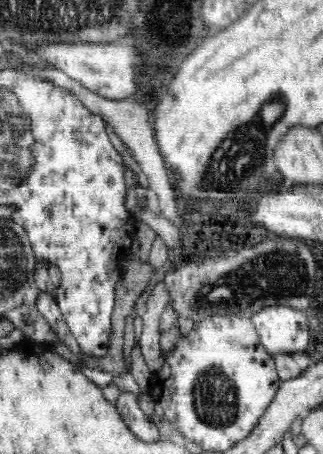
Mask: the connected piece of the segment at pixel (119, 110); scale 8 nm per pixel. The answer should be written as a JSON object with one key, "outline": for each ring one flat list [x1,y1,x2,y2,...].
{"outline":[[24,65,21,71,26,73,31,73,31,75,47,77,50,81,53,81,55,86,61,87,74,95,84,107,88,108,92,113,100,115,102,119,110,127,110,132,116,142,120,140,122,143,126,144,132,151,133,157,137,161,140,169,146,175,146,179,149,183,149,188,158,195,158,202,160,204,161,213,164,214,166,219,169,219,177,228,184,226,182,218,178,213,180,211,178,205,179,201,170,187,170,181,168,181,168,175,166,174,166,167,164,167,164,161,160,157,160,150,158,149,158,144,154,140,154,135,152,135,152,123,149,118,149,109,146,109,144,105,136,103,134,99,122,99,119,102,109,102,108,99,102,99,100,95,89,91,82,84,74,82,72,79,68,78,64,72,57,70,56,68,35,68,29,65]]}

